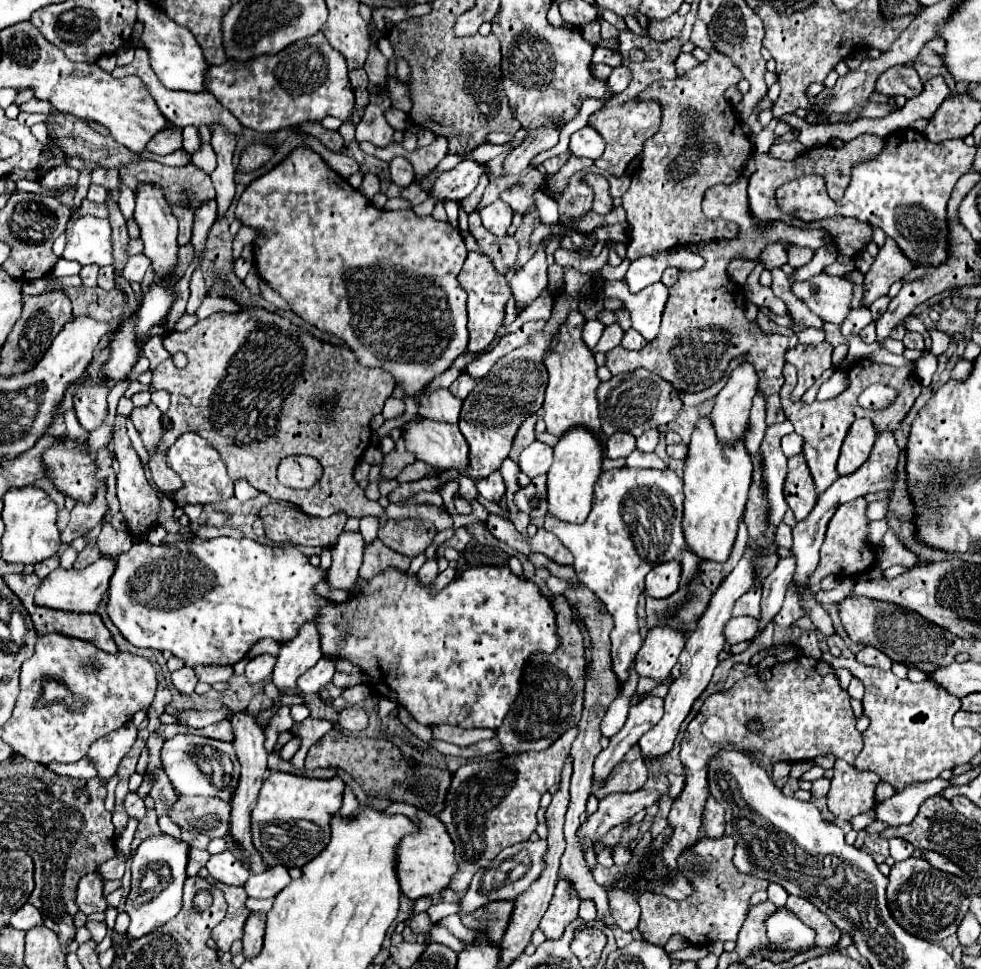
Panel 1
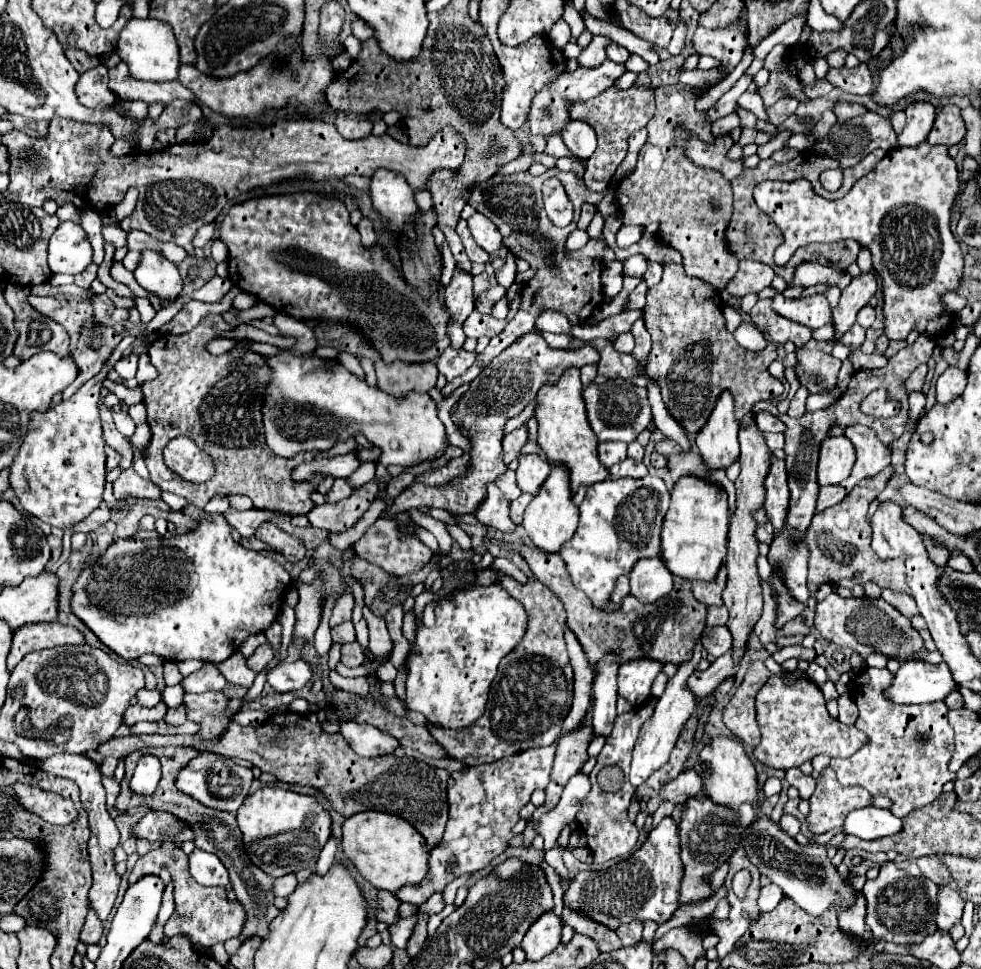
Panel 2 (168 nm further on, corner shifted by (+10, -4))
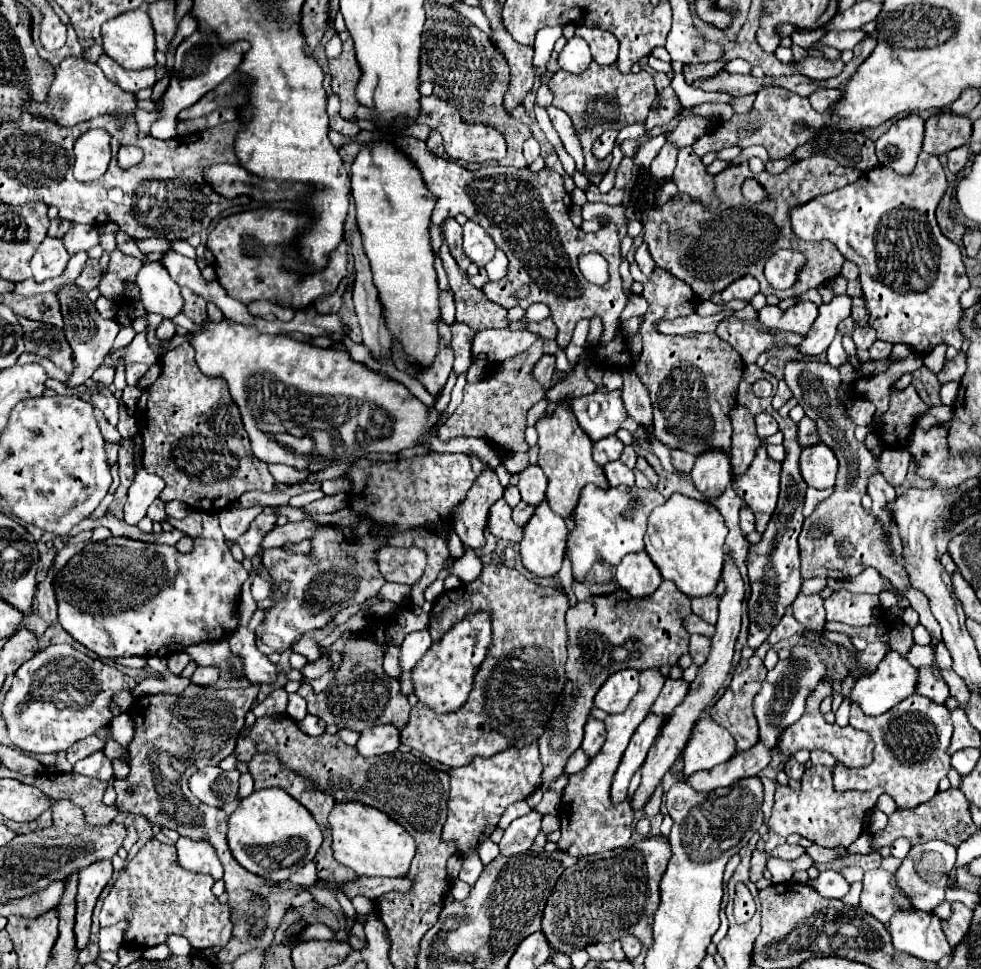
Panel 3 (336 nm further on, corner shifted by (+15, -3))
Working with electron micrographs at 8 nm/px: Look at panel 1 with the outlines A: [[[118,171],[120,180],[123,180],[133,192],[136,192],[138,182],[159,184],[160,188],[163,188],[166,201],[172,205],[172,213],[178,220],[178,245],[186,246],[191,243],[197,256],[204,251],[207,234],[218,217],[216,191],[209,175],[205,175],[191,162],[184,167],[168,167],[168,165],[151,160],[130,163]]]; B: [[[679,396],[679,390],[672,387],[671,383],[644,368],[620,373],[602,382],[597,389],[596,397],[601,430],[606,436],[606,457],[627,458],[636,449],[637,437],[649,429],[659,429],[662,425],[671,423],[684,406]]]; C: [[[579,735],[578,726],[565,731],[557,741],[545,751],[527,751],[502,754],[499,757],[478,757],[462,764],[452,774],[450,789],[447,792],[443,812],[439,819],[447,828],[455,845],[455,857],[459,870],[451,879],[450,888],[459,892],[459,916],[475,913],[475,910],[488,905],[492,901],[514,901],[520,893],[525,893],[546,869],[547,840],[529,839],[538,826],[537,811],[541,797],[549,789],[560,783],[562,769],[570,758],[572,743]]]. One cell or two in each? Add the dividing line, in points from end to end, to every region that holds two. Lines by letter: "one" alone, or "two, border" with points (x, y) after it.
A: two, border (215, 198), (205, 200), (193, 212), (190, 242)
B: two, border (606, 438), (617, 431), (629, 432), (635, 438)
C: two, border (529, 839), (503, 848), (487, 866), (481, 868), (472, 877), (466, 890), (461, 894)

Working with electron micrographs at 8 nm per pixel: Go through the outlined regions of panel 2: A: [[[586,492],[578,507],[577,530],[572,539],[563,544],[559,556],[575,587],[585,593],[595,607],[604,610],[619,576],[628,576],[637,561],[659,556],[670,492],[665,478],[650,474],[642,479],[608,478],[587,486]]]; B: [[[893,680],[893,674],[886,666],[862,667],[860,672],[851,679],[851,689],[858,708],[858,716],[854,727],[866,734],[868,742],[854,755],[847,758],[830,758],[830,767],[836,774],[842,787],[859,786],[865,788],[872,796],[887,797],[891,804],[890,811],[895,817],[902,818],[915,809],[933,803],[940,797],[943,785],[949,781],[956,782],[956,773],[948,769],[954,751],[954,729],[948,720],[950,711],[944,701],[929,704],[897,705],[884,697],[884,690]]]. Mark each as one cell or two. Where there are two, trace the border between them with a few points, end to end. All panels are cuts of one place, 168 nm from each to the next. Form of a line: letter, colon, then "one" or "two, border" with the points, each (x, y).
A: one
B: one

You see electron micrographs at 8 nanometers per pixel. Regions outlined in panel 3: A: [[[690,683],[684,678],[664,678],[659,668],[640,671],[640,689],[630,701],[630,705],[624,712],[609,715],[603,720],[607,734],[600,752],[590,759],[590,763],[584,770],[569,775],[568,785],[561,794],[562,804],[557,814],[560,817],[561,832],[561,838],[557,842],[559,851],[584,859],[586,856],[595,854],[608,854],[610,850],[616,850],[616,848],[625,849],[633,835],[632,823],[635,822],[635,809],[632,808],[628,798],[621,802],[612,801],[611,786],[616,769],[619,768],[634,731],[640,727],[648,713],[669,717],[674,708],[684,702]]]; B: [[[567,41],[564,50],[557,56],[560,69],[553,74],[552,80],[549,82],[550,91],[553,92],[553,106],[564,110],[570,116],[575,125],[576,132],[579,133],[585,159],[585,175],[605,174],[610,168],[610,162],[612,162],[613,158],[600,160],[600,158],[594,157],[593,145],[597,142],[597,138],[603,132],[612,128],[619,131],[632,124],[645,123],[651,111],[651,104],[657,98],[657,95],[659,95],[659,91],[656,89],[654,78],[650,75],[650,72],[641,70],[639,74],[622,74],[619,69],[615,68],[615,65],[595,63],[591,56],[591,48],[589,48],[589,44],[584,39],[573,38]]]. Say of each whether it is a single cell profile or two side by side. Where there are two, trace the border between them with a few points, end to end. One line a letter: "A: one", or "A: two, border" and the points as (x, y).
A: two, border (665, 678), (659, 694), (651, 704), (651, 712)
B: two, border (593, 62), (579, 73), (560, 69)

